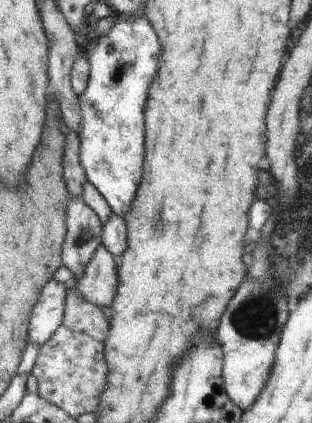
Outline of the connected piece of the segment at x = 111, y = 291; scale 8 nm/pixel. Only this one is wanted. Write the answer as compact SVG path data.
M101 244L88 262L82 277L75 282L73 289L89 304L96 307L110 307L117 287L118 274L115 259Z

